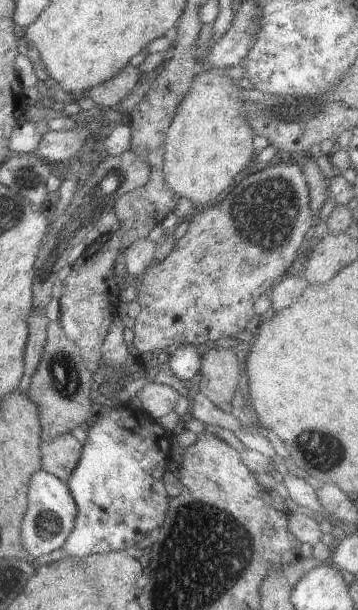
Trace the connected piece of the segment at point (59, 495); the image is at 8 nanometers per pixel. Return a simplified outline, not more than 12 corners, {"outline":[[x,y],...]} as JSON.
{"outline":[[30,478],[22,545],[39,558],[62,548],[78,508],[66,482]]}

